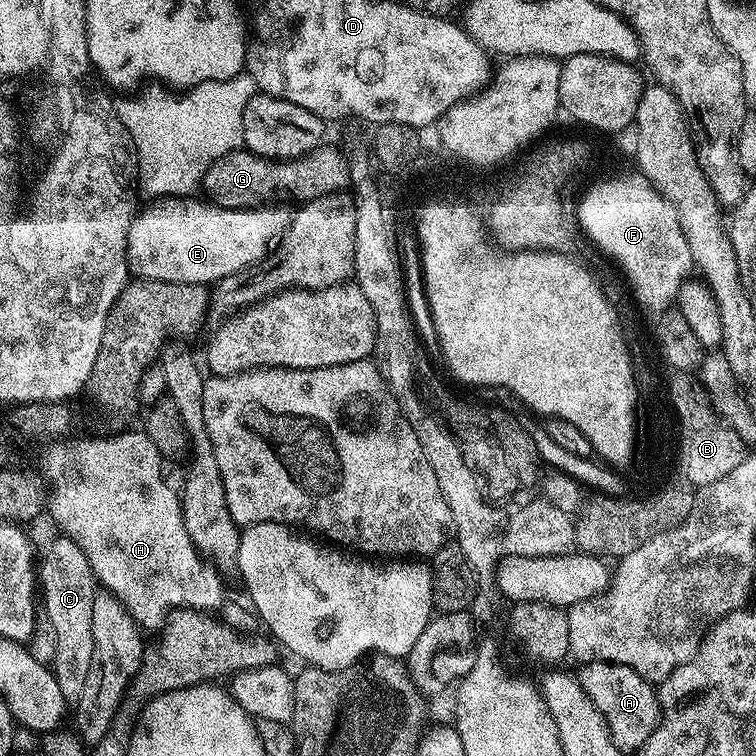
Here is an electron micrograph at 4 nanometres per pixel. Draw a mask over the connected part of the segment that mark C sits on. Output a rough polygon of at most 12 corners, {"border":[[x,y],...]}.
{"border":[[60,534],[38,564],[50,669],[75,706],[94,654],[90,562]]}

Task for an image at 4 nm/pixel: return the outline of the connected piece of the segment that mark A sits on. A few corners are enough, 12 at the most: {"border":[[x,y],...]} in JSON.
{"border":[[590,660],[582,690],[614,746],[639,753],[660,702],[630,666]]}

